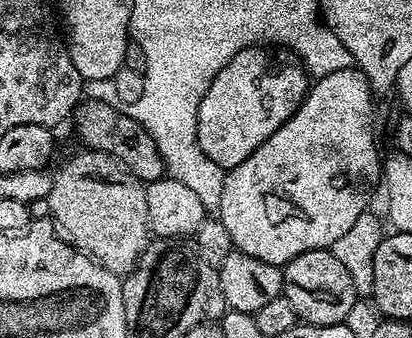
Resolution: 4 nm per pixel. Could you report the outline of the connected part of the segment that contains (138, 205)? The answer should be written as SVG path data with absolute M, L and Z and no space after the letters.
M83 149L82 154L74 154L59 170L53 171L54 179L52 180L52 192L48 199L50 203L49 218L54 221L54 231L60 236L60 240L64 240L72 248L76 248L81 254L86 254L93 262L99 262L104 268L108 268L108 272L119 276L125 276L133 270L134 265L140 260L140 256L144 252L146 243L151 241L152 235L150 225L148 224L148 200L146 199L146 187L144 183L128 169L121 164L112 155L106 155L103 151L94 151Z

